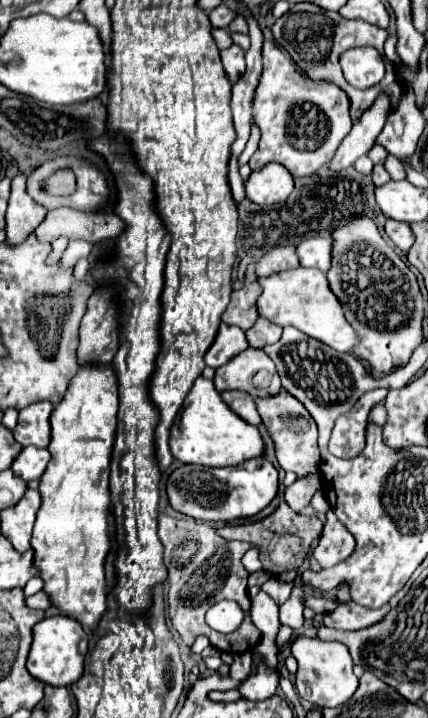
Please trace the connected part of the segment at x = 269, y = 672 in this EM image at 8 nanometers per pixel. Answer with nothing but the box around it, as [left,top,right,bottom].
[240,654,280,702]

